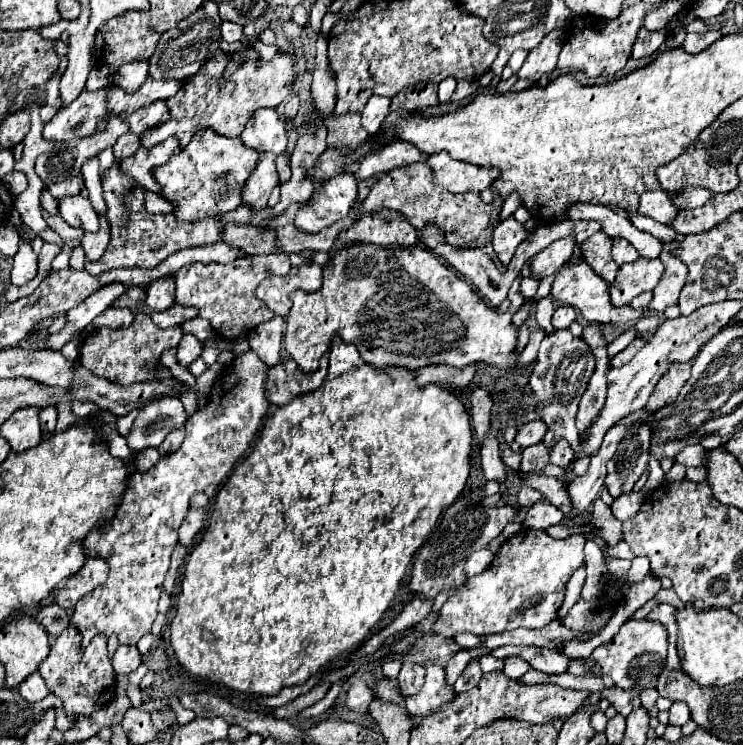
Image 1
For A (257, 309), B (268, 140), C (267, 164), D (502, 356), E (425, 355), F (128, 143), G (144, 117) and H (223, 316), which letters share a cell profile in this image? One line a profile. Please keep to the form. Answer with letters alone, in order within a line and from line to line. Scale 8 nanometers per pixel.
A H
B
C
D E
F
G

